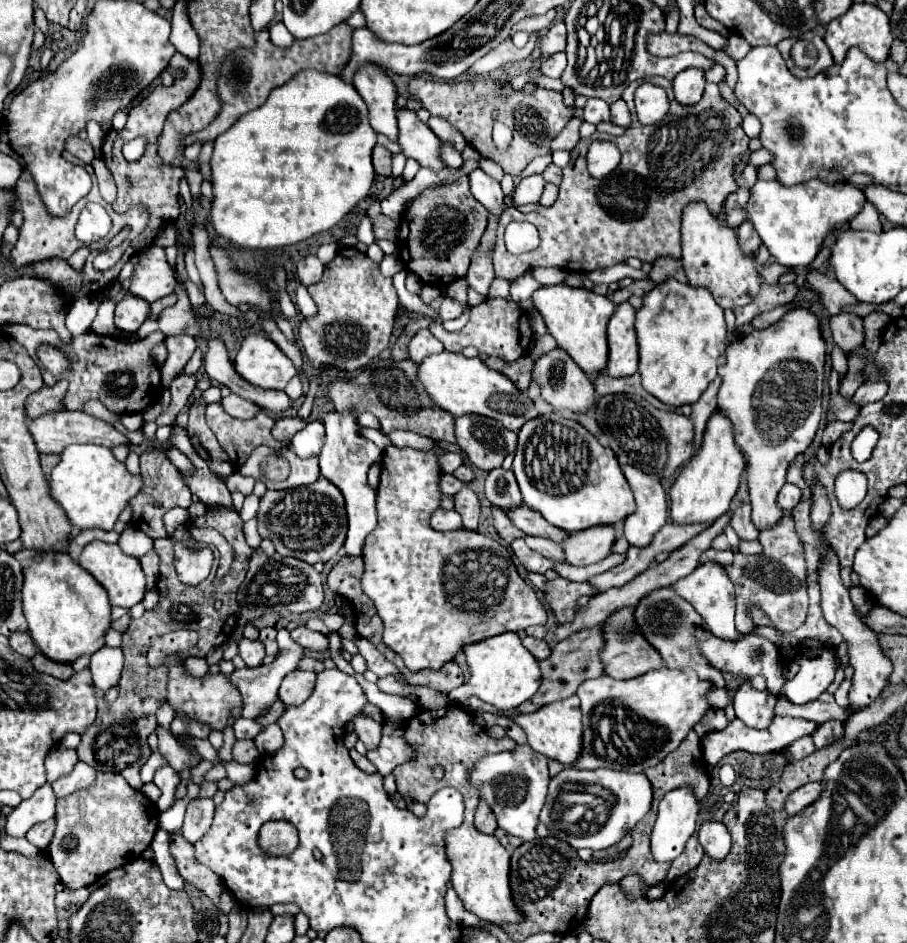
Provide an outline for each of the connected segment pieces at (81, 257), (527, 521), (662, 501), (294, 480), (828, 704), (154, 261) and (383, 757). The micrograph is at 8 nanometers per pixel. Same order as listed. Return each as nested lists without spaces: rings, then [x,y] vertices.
[[[79,248],[79,250],[67,260],[67,264],[79,272],[79,270],[83,270],[87,256],[89,256],[89,248]]]
[[[521,502],[519,506],[507,508],[505,514],[525,534],[531,534],[531,536],[547,536],[547,538],[555,540],[557,544],[561,544],[563,542],[563,536],[567,536],[567,532],[563,532],[561,528],[555,528],[555,526],[547,524],[547,520],[543,520],[543,516],[539,512],[535,512],[531,506],[527,506],[525,502]]]
[[[627,466],[625,478],[633,490],[637,512],[625,520],[625,538],[631,546],[645,548],[667,522],[667,498],[657,478]]]
[[[285,448],[285,456],[291,464],[291,474],[285,482],[269,482],[267,488],[269,490],[287,490],[287,488],[297,488],[297,486],[305,486],[311,484],[319,478],[319,462],[317,456],[311,458],[299,458],[293,450]]]
[[[823,692],[823,696],[819,696],[819,700],[811,702],[811,704],[803,704],[803,706],[795,706],[795,704],[787,704],[781,696],[777,698],[777,706],[775,706],[777,714],[789,714],[789,716],[799,716],[805,720],[815,720],[817,724],[829,722],[829,720],[839,720],[841,724],[845,724],[853,712],[853,708],[841,708],[837,706],[835,698],[827,692]]]
[[[151,246],[139,252],[139,262],[131,276],[129,294],[137,296],[145,302],[153,302],[163,298],[175,290],[173,270],[165,258],[165,250],[161,246]]]
[[[387,720],[383,726],[381,744],[367,752],[367,758],[377,766],[381,776],[391,774],[399,764],[415,760],[415,748],[405,740],[405,726]]]

